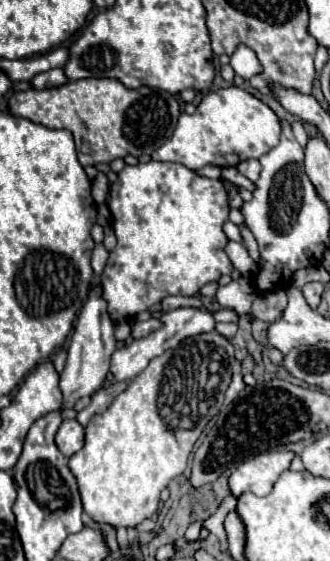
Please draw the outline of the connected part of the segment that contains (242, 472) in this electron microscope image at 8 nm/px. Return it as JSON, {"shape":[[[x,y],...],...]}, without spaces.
{"shape":[[[269,451],[259,453],[249,461],[243,461],[229,477],[231,493],[235,497],[239,497],[245,491],[251,491],[259,497],[269,495],[273,483],[285,469],[289,469],[293,457],[295,457],[293,451]]]}

